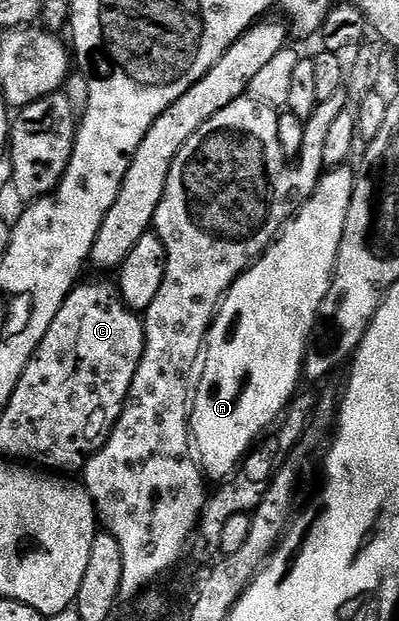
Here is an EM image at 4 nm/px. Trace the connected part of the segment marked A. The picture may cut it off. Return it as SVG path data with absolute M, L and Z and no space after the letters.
M350 165L329 168L323 174L322 180L318 183L318 188L311 193L310 198L305 200L295 210L293 216L286 220L286 226L278 232L278 238L271 243L265 253L251 263L246 271L230 287L230 290L222 296L222 301L218 305L214 317L214 323L210 327L210 332L206 335L206 346L204 348L204 358L200 364L200 374L196 380L196 386L190 404L190 438L192 440L192 451L196 456L205 478L210 481L225 481L238 470L238 464L243 457L248 454L251 447L274 426L282 417L282 412L289 405L299 390L304 379L304 364L306 362L306 349L308 340L314 330L314 324L318 322L318 310L324 301L324 297L330 288L330 282L334 280L334 266L336 257L340 249L340 241L344 237L344 221L348 217L348 205L352 205L352 189L354 188L355 168Z

